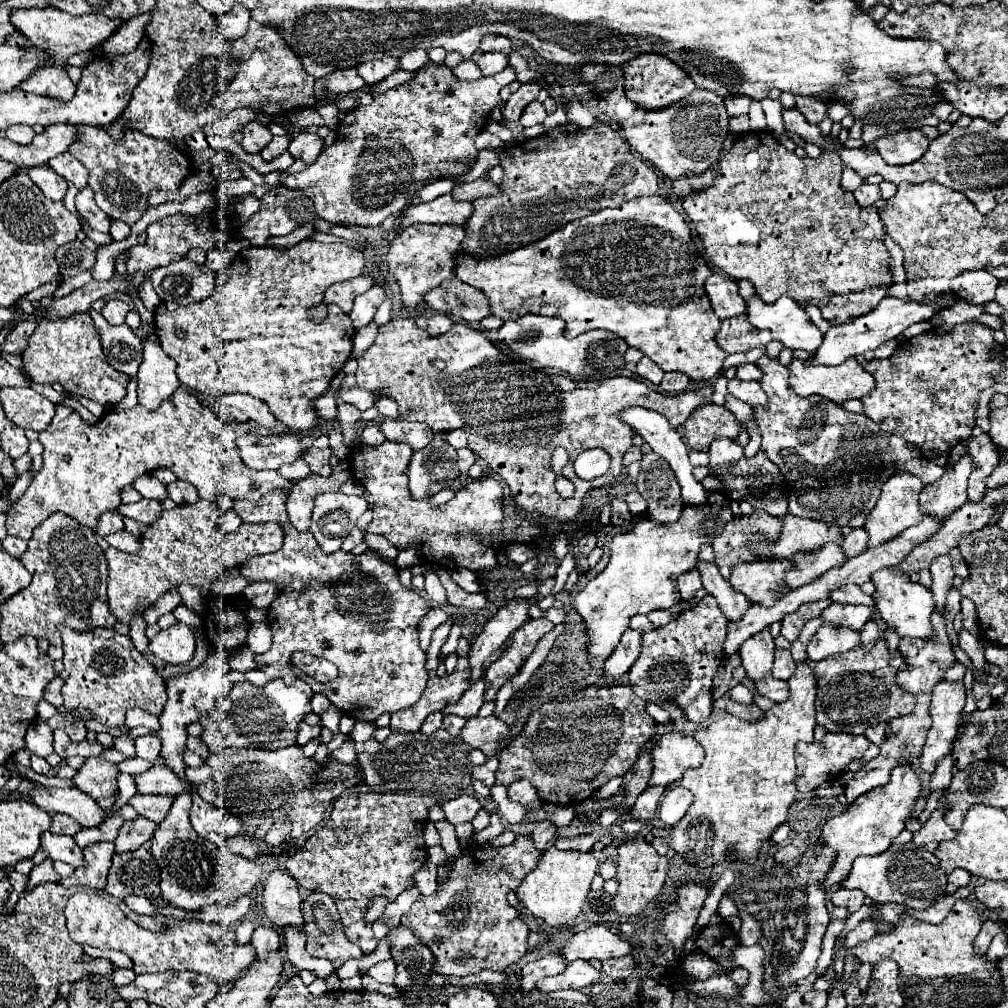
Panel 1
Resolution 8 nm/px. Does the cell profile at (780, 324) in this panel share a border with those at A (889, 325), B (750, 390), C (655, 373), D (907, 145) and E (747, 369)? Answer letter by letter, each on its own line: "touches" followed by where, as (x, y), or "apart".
A: touches (820, 344)
B: apart
C: apart
D: apart
E: apart

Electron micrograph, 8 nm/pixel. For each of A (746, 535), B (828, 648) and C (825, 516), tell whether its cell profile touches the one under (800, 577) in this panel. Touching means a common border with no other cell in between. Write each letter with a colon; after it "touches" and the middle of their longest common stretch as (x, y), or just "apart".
A: apart
B: apart
C: apart

